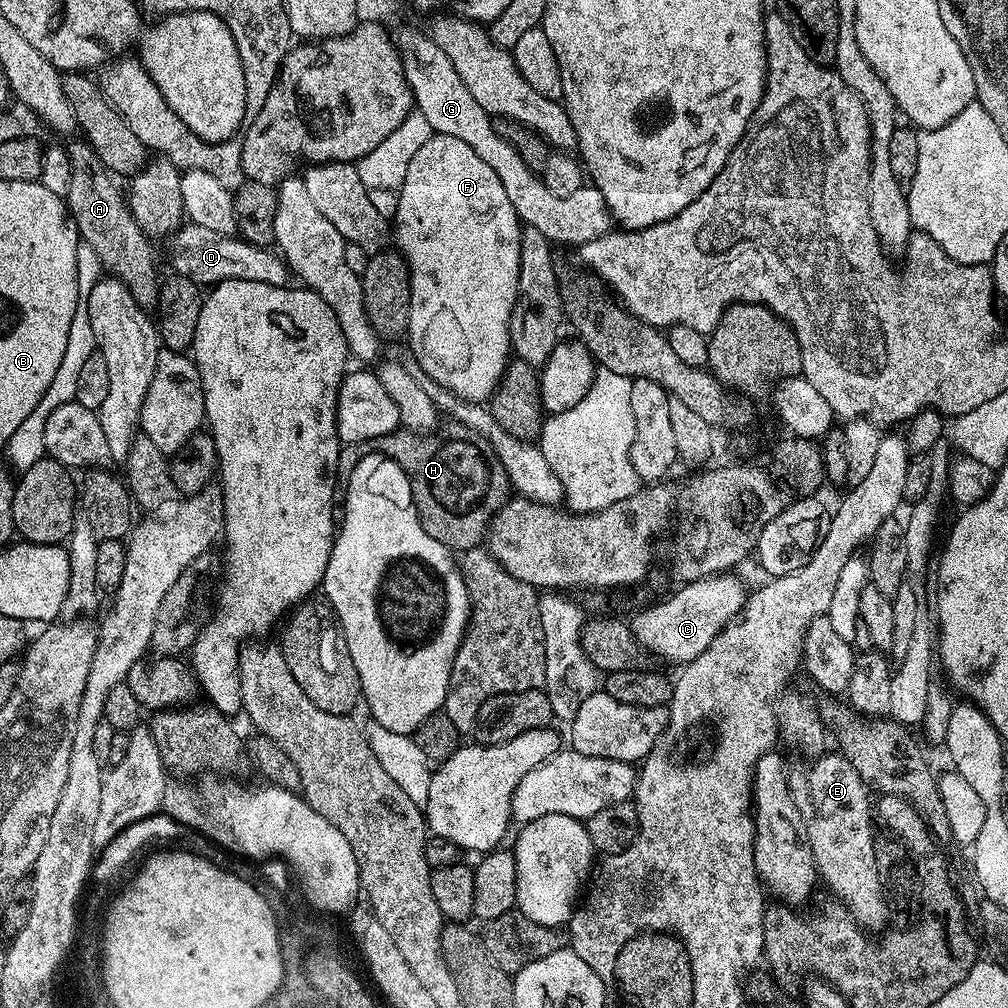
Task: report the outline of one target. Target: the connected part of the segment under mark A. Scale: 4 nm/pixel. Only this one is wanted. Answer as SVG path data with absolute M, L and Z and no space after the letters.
M87 141L67 145L71 166L70 186L64 197L69 215L76 224L83 243L94 246L101 265L112 270L111 275L119 278L133 294L135 301L150 308L159 299L159 279L152 266L151 239L145 235L128 208L127 197L114 182L113 173L97 158L97 154Z

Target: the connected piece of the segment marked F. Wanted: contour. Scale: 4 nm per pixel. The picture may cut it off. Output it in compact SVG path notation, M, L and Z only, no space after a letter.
M433 135L426 142L426 146L418 149L418 154L410 158L410 170L406 170L406 178L398 189L400 197L396 200L396 224L394 220L394 244L406 263L410 274L410 322L406 333L406 341L412 347L412 356L421 369L423 375L430 377L434 382L441 384L446 390L450 390L455 396L469 402L488 402L496 392L505 370L510 363L512 351L512 335L510 334L510 322L512 311L518 298L518 274L520 273L520 251L522 242L520 234L522 221L520 216L510 204L510 198L506 196L506 189L494 174L494 170L462 138L450 138L449 136Z

